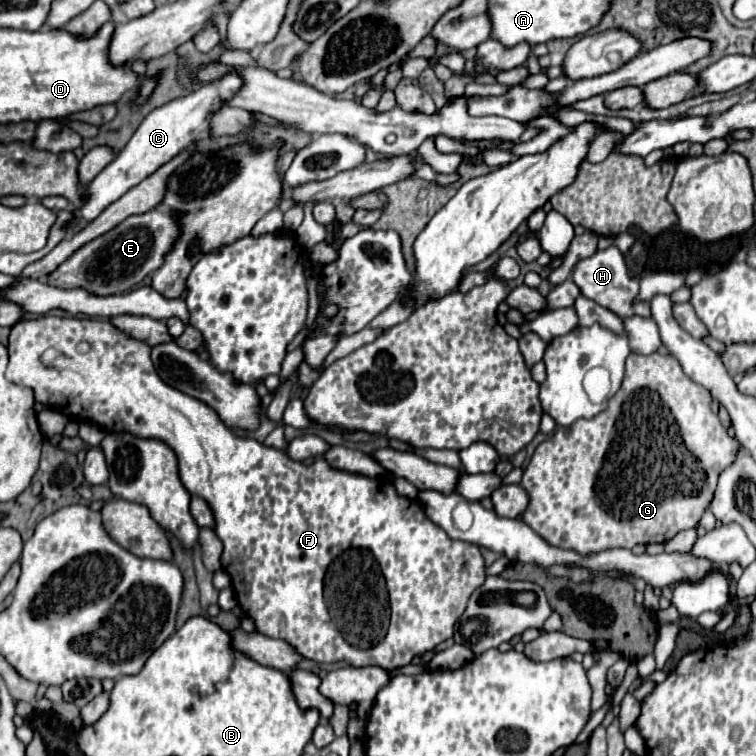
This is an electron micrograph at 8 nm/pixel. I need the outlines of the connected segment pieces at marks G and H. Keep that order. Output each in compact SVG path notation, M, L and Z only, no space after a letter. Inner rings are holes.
M632 353L626 361L626 375L624 375L624 383L620 387L620 391L608 401L608 409L602 411L600 415L592 417L592 419L580 419L568 427L558 427L558 431L546 439L544 443L540 443L522 475L520 487L526 489L528 493L528 507L522 513L524 515L524 523L528 523L536 533L544 535L544 539L548 539L550 543L556 543L556 547L572 547L574 551L580 553L588 553L588 551L604 551L608 547L624 547L624 549L632 549L634 545L642 543L666 543L668 539L672 539L676 533L684 531L684 529L692 529L698 525L702 513L708 509L708 505L712 503L712 495L718 483L720 473L732 465L732 461L736 461L736 453L738 453L738 441L734 437L730 437L724 429L724 425L720 423L718 415L712 411L712 395L706 387L694 383L692 379L688 379L680 367L680 363L676 363L676 357L672 355L660 355L660 353L650 353L650 355L636 355ZM656 395L660 397L662 405L668 405L670 413L674 415L674 421L678 423L678 427L666 427L666 413L658 413L658 403L656 403Z
M610 245L604 251L596 251L592 257L580 259L574 269L572 269L572 281L578 285L580 293L586 299L596 301L598 305L614 311L618 317L630 317L630 315L640 315L640 317L650 317L650 305L648 303L632 303L634 297L638 295L639 282L642 276L631 277L626 269L622 253Z

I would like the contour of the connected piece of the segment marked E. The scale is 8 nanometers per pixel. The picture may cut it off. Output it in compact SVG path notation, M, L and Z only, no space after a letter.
M156 207L148 213L130 215L108 233L74 251L48 275L48 285L60 289L78 287L100 297L130 291L140 285L148 273L160 267L160 263L164 261L164 251L168 251L168 247L172 247L172 239L176 239L176 231L180 231L180 227L172 223L172 215L168 215L168 209Z

